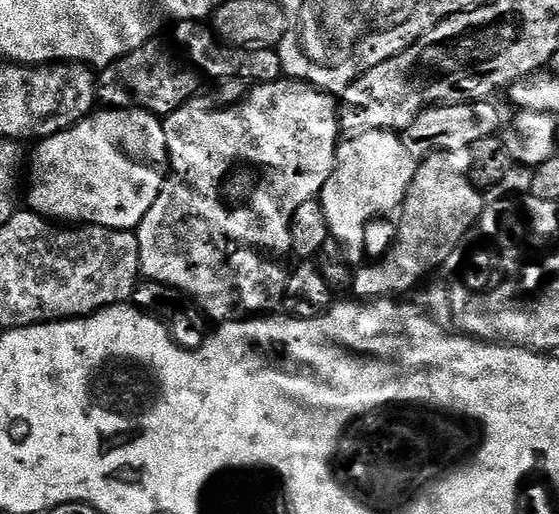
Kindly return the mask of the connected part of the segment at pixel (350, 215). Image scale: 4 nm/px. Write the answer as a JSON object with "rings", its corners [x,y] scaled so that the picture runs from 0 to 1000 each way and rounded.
{"rings":[[[669,251],[660,259],[637,259],[623,265],[608,280],[599,304],[599,331],[589,344],[571,377],[567,389],[578,401],[592,461],[606,477],[608,486],[617,494],[617,508],[623,518],[642,519],[651,514],[649,482],[657,477],[657,436],[685,422],[691,414],[705,416],[719,409],[721,391],[728,385],[732,364],[742,346],[742,335],[750,331],[751,315],[725,286],[719,265],[712,257],[691,251]]]}

